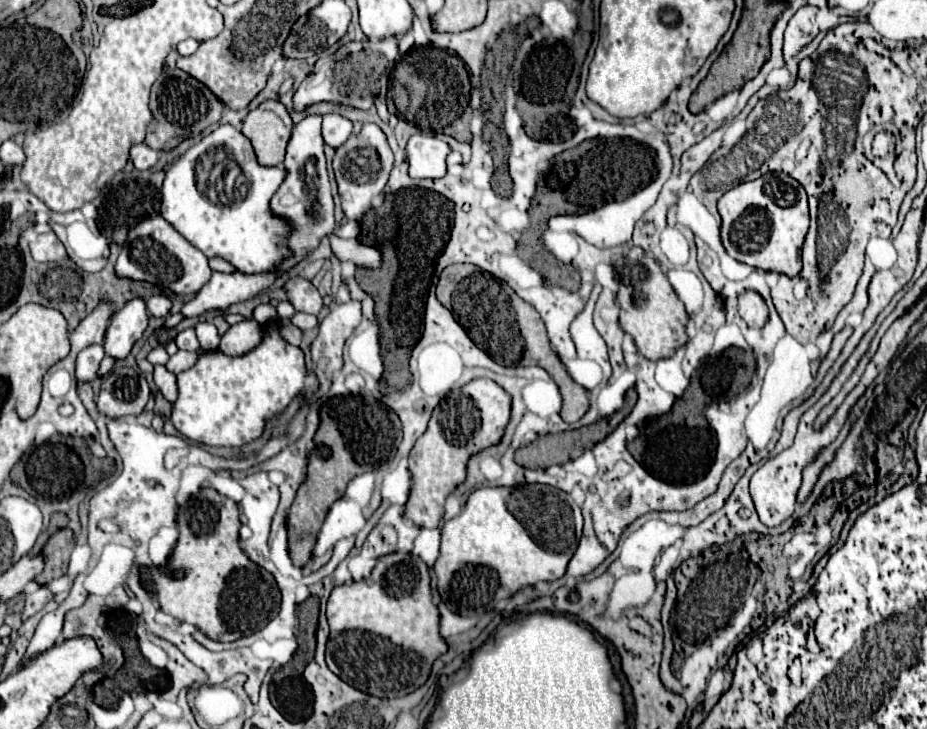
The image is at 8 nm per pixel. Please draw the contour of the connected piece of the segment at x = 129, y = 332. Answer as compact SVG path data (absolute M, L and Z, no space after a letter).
M129 300L117 316L111 316L111 324L105 334L105 354L123 360L129 356L133 344L143 336L147 328L147 308L143 300Z

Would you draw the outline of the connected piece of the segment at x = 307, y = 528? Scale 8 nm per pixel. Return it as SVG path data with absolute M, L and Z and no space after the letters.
M371 394L329 398L321 404L319 418L321 424L313 436L307 478L299 486L287 514L287 528L297 528L297 532L287 532L289 556L297 568L303 568L311 560L311 552L323 526L325 514L331 504L341 498L341 492L345 492L349 480L361 474L361 468L381 468L385 462L393 460L397 450L397 426L391 418L391 410Z

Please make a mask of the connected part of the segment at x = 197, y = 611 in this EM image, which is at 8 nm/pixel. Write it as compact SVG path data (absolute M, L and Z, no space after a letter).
M203 488L185 506L177 510L179 538L167 564L163 568L159 566L139 568L141 586L151 596L157 598L165 614L171 614L181 622L189 622L197 626L207 638L219 642L233 642L265 628L277 616L281 606L281 594L275 578L265 568L251 562L245 556L245 552L239 548L239 526L241 522L239 522L237 502L221 496L211 488Z

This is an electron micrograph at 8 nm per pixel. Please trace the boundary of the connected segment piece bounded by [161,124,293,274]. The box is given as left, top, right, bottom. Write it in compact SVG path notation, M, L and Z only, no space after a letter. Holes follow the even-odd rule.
M221 124L211 134L202 138L199 144L191 146L173 166L167 170L163 186L161 186L161 216L171 222L183 238L199 248L207 258L219 256L233 264L243 274L259 274L271 270L275 264L283 262L289 250L289 234L293 230L291 222L279 218L271 210L271 196L279 190L281 182L285 180L287 170L283 166L261 166L253 152L251 142L241 134L241 130L233 128L231 124ZM212 147L224 147L237 164L241 164L242 172L250 181L249 196L242 202L223 205L209 201L198 191L194 168L199 157Z

